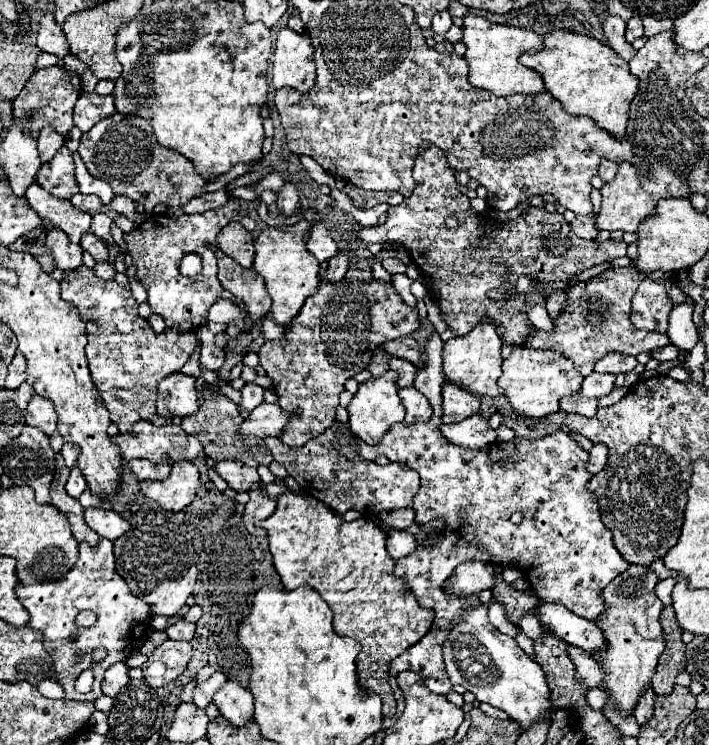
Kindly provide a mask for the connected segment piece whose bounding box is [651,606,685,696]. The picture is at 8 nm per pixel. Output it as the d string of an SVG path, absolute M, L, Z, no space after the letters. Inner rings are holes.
M665 606L661 610L661 626L663 626L663 636L667 646L659 656L659 664L655 668L651 684L657 694L669 696L673 692L677 674L685 670L685 642L681 640L683 630L677 624L673 606Z

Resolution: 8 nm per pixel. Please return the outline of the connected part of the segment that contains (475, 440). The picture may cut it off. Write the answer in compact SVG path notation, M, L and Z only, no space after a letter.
M479 412L457 424L451 426L443 424L441 432L447 440L463 448L483 448L497 440L497 432L489 426L487 418L483 418Z

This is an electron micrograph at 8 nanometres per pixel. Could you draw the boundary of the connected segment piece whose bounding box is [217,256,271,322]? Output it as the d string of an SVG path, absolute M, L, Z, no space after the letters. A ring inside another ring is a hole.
M225 256L219 260L217 278L225 290L245 302L253 322L269 314L271 298L265 288L265 280L253 268L243 268L233 258Z

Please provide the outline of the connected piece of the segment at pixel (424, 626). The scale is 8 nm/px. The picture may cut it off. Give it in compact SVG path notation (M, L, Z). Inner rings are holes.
M287 490L277 498L277 510L273 516L257 524L259 528L267 530L269 548L273 554L273 564L277 574L281 576L283 588L287 592L299 588L299 586L311 586L321 594L321 598L329 604L333 610L333 630L335 634L351 636L361 642L361 652L357 656L357 674L359 684L367 690L373 690L383 700L383 714L393 716L397 710L397 702L389 684L389 664L395 656L405 652L409 646L417 644L431 628L433 624L433 610L421 608L415 598L411 598L411 592L405 590L403 580L395 578L393 568L395 560L389 558L385 550L387 534L377 528L369 518L359 518L355 522L345 522L335 514L327 504L319 502L315 497L307 493L298 493Z

